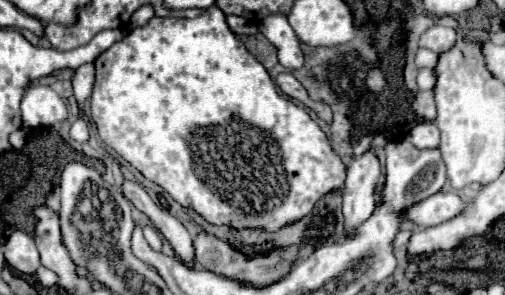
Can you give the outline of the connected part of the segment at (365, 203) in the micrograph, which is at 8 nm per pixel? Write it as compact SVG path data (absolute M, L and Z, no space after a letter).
M376 134L372 150L368 150L364 156L356 158L348 166L348 176L346 176L346 186L344 186L344 204L342 204L346 230L356 228L356 224L364 222L372 214L376 186L382 178L376 152L382 150L386 142L388 142L386 134Z

